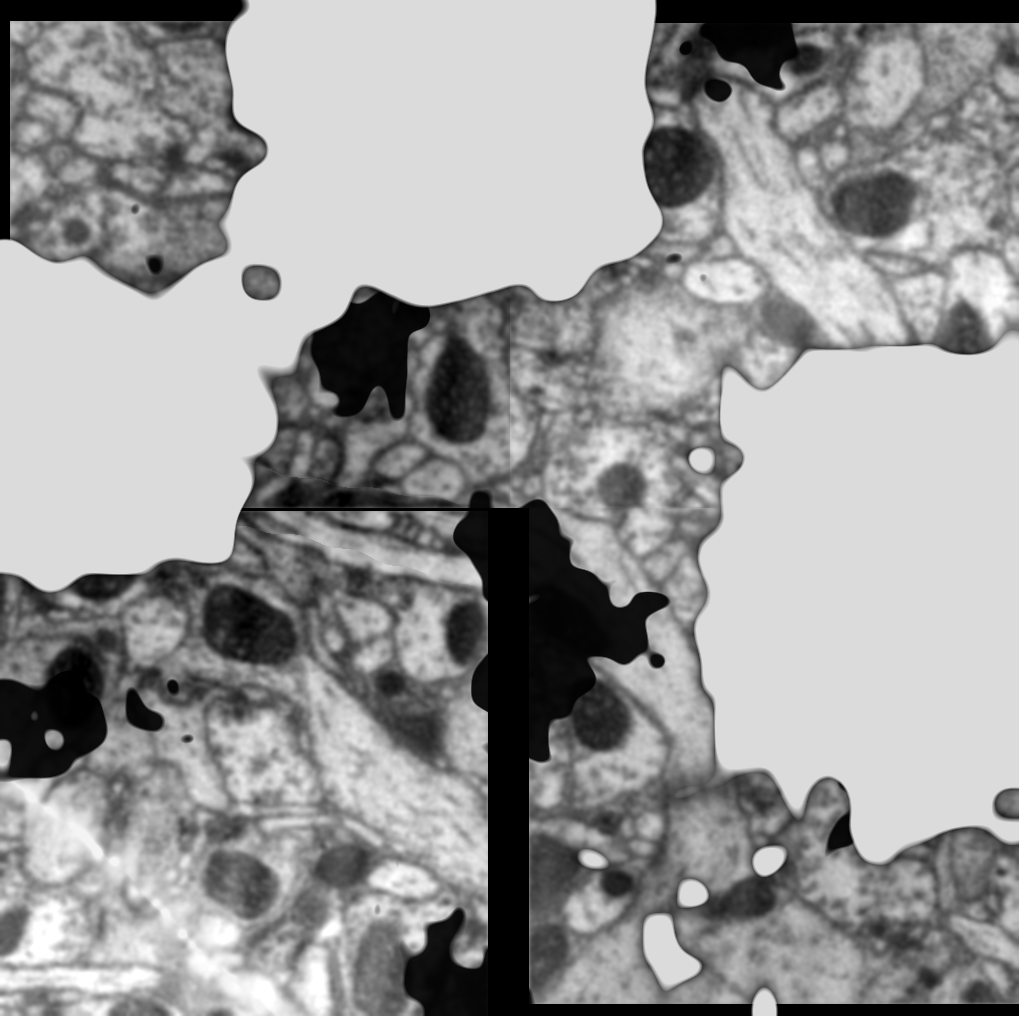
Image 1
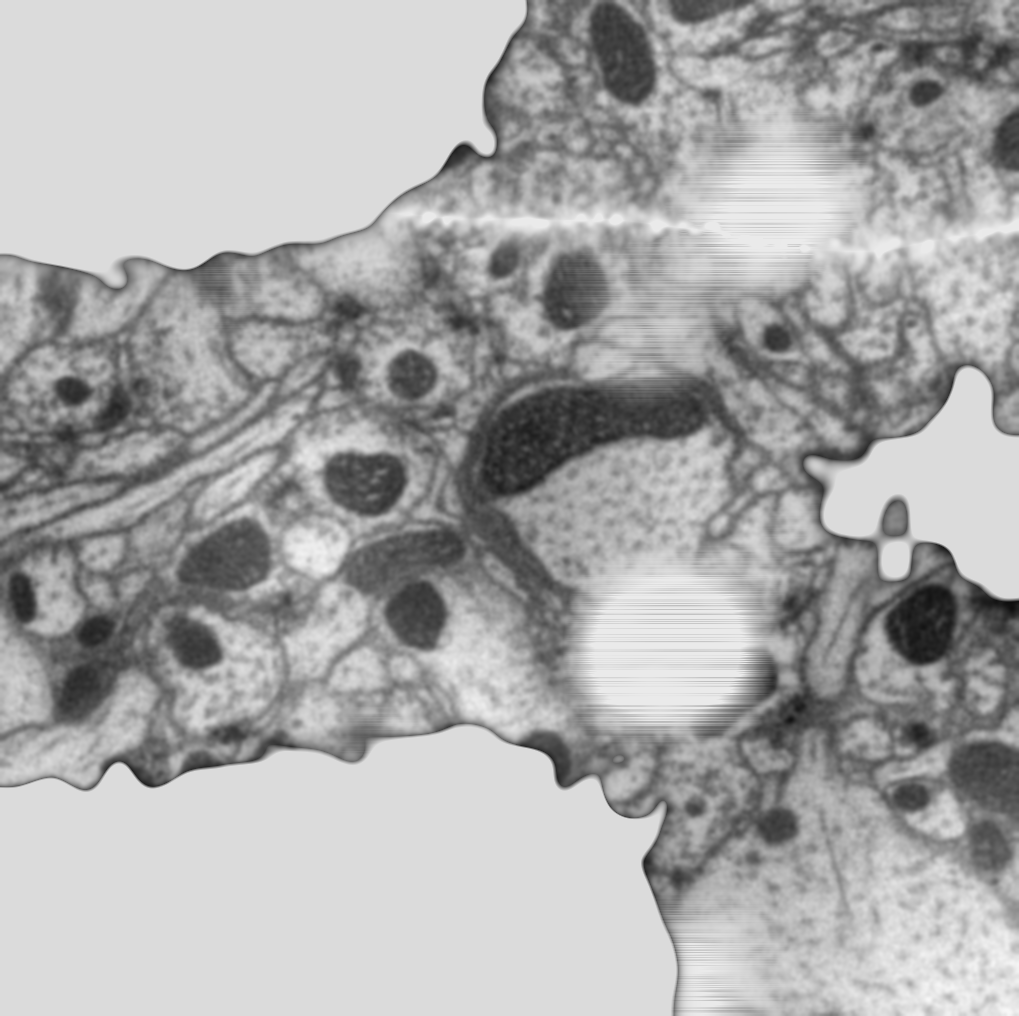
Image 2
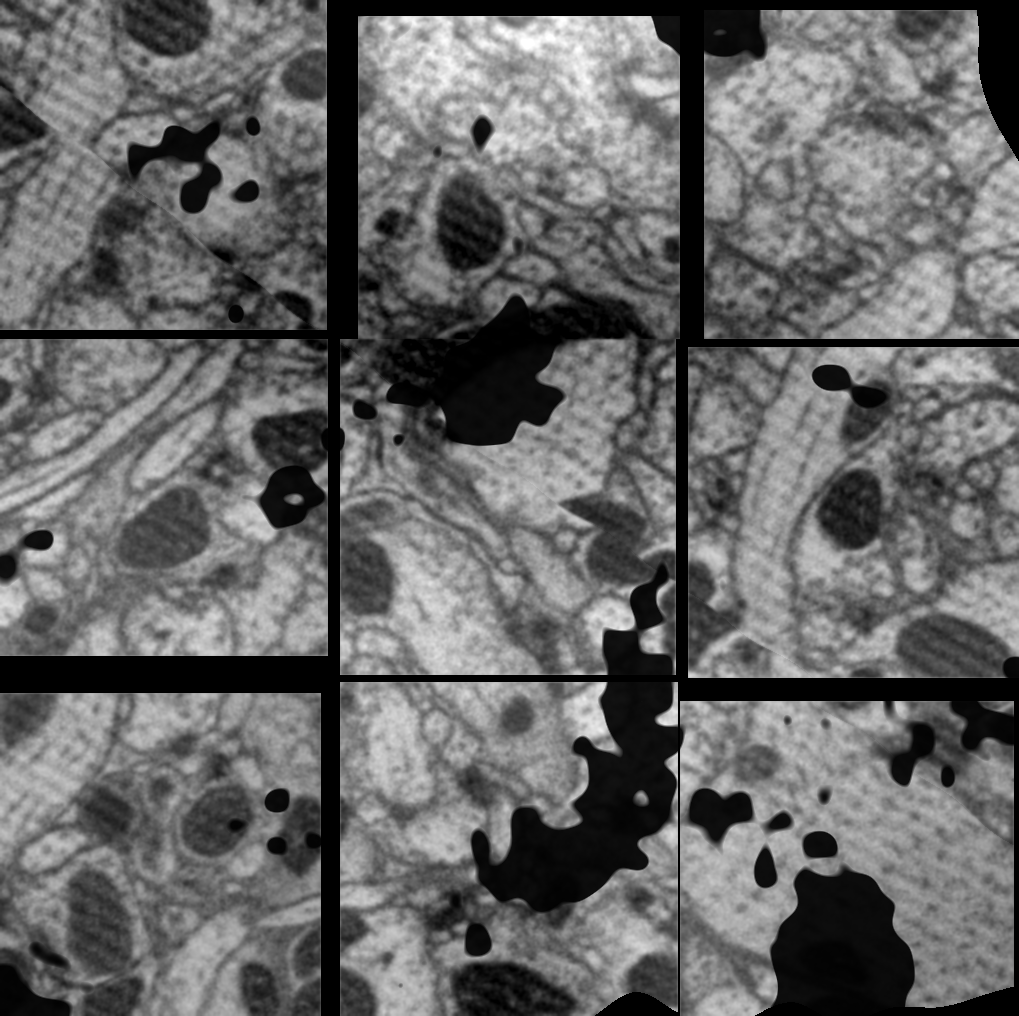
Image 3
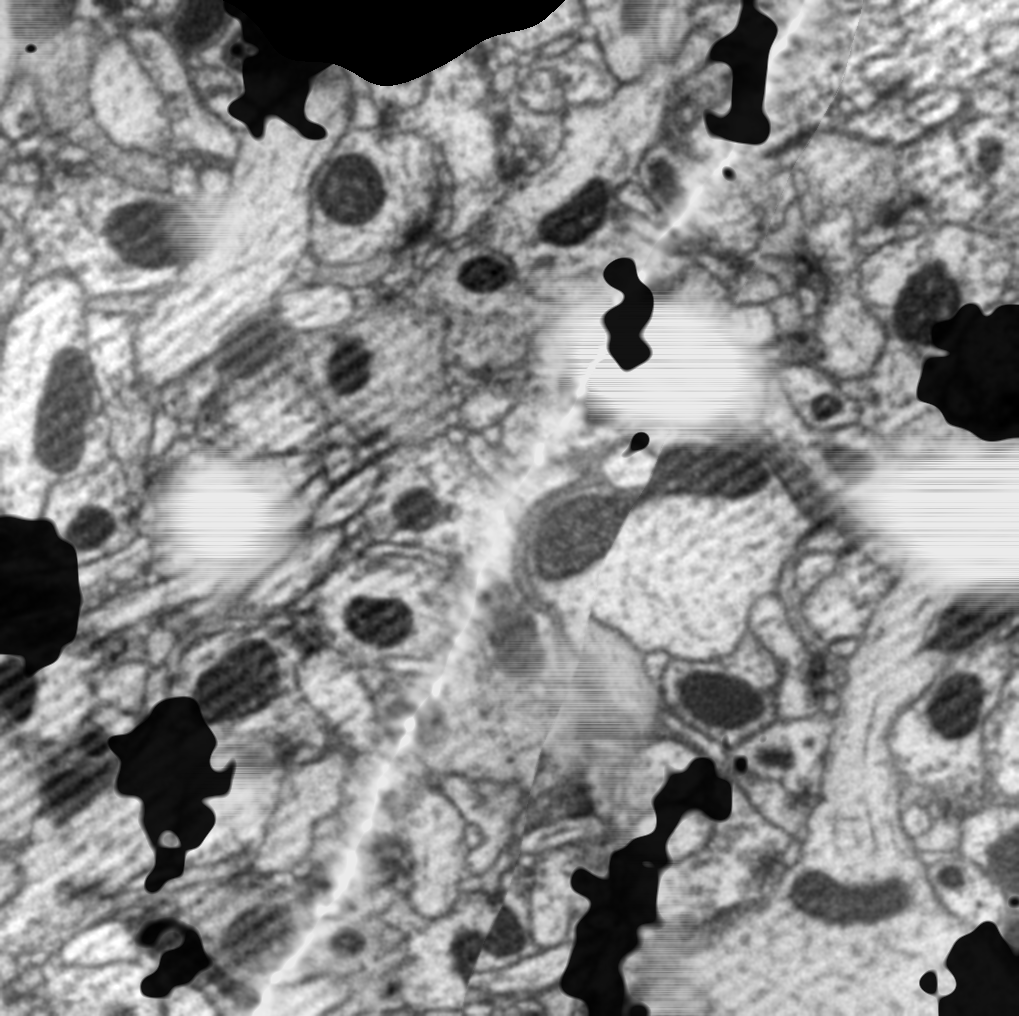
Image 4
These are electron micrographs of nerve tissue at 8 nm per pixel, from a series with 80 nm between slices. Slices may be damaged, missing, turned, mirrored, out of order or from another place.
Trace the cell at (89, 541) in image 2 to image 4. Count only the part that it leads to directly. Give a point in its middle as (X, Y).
(124, 687)

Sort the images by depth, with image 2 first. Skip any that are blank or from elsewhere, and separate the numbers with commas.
2, 3, 1, 4

